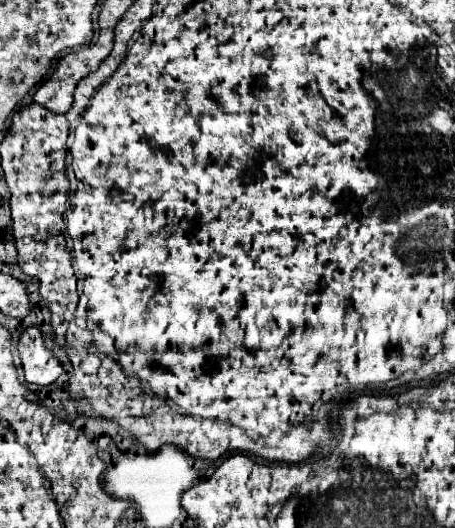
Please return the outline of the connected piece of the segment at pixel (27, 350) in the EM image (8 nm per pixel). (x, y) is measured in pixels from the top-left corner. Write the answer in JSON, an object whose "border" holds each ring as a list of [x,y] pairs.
{"border":[[[29,326],[23,330],[19,340],[19,354],[27,382],[45,386],[53,384],[63,374],[63,366],[53,350],[45,344],[39,326]]]}

